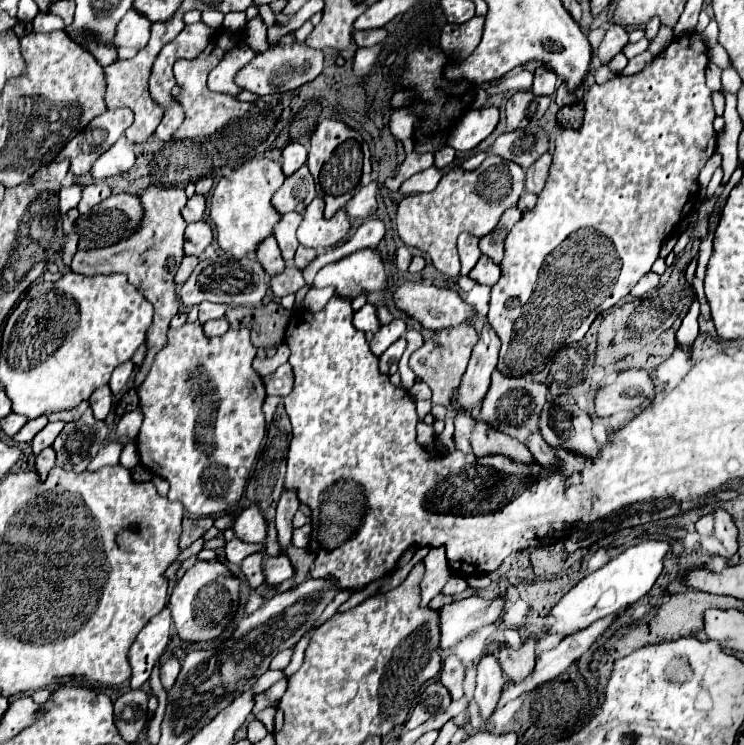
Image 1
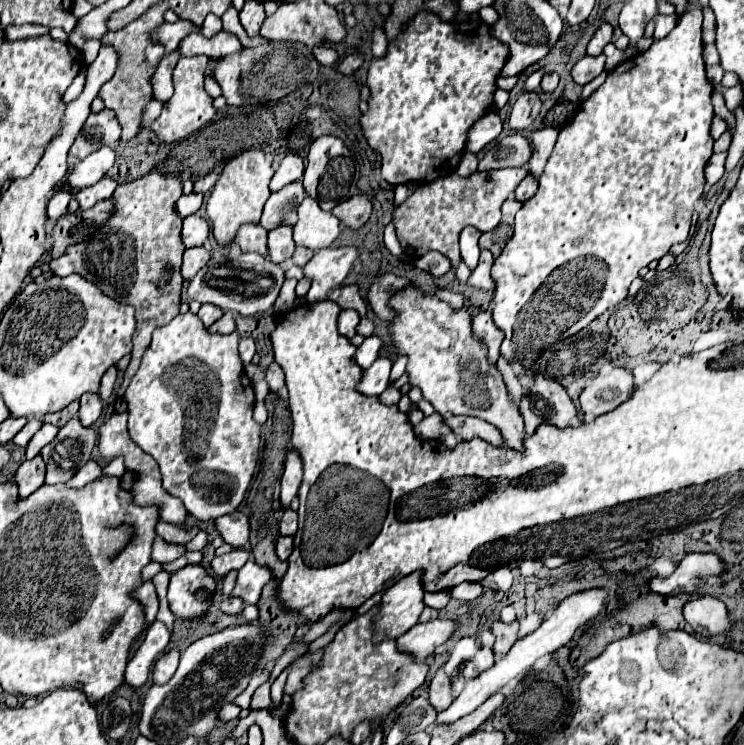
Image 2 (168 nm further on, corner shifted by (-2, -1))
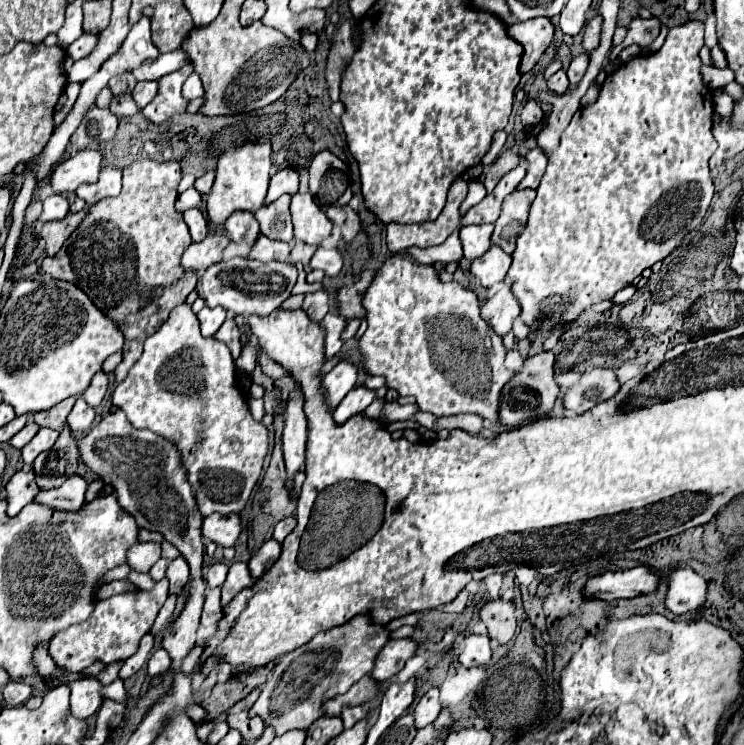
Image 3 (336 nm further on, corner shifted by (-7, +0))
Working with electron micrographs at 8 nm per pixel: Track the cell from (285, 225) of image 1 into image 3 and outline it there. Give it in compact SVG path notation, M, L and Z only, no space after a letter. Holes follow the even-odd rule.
M260 234L260 238L256 240L256 246L250 252L250 258L256 258L260 262L268 262L268 260L288 260L292 250L292 242L282 242L282 240L270 240L268 236Z

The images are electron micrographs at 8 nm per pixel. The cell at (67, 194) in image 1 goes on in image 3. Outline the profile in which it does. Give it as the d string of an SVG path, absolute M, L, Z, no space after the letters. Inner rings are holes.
M52 194L44 202L44 212L40 216L40 222L50 222L50 220L62 220L68 214L68 200L62 194Z

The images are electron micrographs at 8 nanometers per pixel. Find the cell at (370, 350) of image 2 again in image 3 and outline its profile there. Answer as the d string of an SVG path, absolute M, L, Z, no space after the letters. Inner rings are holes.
M342 360L328 372L324 386L328 386L328 402L332 402L332 408L336 408L348 390L356 386L358 372L360 370L352 360Z

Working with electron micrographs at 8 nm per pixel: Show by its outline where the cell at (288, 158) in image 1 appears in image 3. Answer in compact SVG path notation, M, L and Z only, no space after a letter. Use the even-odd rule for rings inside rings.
M288 166L278 170L272 178L270 178L270 188L268 188L268 198L266 202L274 202L276 198L280 198L282 194L296 194L300 188L300 176L298 170Z

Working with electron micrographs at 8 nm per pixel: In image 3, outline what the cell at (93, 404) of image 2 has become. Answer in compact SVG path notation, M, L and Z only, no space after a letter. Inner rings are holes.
M78 398L76 404L74 404L74 408L72 408L72 414L68 416L68 426L70 426L74 432L84 434L84 432L92 426L94 418L96 418L94 408L88 406L84 398Z

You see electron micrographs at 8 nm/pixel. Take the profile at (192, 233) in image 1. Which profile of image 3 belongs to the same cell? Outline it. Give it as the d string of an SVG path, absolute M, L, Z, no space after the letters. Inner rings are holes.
M192 208L192 210L186 210L184 212L184 220L190 228L190 234L192 234L192 242L202 242L208 234L208 222L202 214L202 210L198 208Z

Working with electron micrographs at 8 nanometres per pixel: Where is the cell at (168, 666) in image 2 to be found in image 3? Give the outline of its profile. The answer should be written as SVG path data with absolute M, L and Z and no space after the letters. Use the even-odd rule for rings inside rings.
M158 648L158 650L154 650L154 654L150 656L150 660L148 660L148 674L150 676L156 676L156 674L160 674L160 672L166 672L168 668L170 668L170 654L164 650L164 648Z

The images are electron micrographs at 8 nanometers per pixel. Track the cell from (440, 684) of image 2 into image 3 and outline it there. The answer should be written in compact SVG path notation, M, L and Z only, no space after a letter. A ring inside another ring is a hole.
M436 686L430 688L430 690L422 696L422 700L418 702L418 706L416 706L416 710L414 710L416 728L424 728L424 726L432 724L432 722L438 718L440 710L442 710L442 704L440 704L438 696L440 696L440 690L438 690Z

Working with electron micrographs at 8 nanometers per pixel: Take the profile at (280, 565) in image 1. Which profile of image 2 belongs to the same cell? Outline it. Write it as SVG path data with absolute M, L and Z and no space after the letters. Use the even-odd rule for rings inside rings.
M249 559L239 571L237 571L237 581L235 589L231 591L229 597L239 597L243 599L245 605L255 605L259 601L263 585L271 579L269 569L259 567L253 559Z

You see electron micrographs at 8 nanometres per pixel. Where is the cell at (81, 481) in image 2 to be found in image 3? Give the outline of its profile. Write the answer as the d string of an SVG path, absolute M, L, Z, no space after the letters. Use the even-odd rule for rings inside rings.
M74 474L62 486L52 490L42 490L36 496L36 502L56 506L60 510L78 510L84 504L86 490L88 490L88 480Z

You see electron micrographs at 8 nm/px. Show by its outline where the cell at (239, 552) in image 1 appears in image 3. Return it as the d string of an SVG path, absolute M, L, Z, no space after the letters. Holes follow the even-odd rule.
M224 562L212 564L210 570L208 570L208 574L206 574L206 584L208 584L208 588L222 586L224 580L226 580L226 576L228 576L228 564L224 564Z

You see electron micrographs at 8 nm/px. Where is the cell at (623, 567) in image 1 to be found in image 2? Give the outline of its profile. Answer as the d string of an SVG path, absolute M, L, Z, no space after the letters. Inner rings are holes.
M589 589L589 591L581 591L581 593L575 593L575 595L567 597L557 609L553 609L553 611L549 611L549 613L545 615L541 627L539 627L535 633L531 633L531 635L519 639L519 641L511 647L511 651L509 651L501 661L497 661L491 669L483 671L483 675L477 675L475 679L469 679L469 681L465 683L465 689L463 689L461 695L449 705L449 709L445 709L443 713L437 715L437 723L455 723L457 719L461 719L461 717L469 715L471 711L475 711L493 691L497 691L499 687L503 687L505 683L509 683L509 681L515 679L517 675L521 675L521 673L525 673L527 669L531 669L533 663L535 663L537 659L541 659L543 655L555 653L561 645L565 645L567 641L571 641L571 637L575 635L575 631L577 631L579 627L583 627L587 621L593 621L593 619L605 609L605 603L607 603L607 593L605 593L603 589Z

